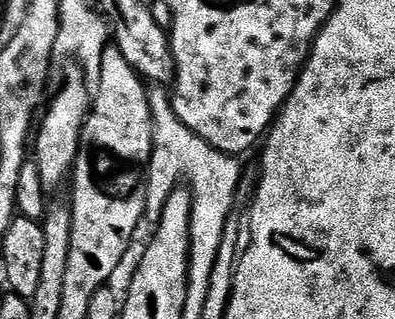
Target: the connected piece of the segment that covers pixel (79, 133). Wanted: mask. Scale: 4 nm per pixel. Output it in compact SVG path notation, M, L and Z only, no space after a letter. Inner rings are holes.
M82 69L68 72L66 84L59 89L58 96L55 99L53 96L49 100L50 112L46 116L44 116L45 114L41 116L40 126L36 131L36 142L32 147L32 155L38 164L40 177L47 188L54 189L54 187L60 186L65 179L67 182L79 162L78 150L81 152L84 147L84 128L92 106L92 91L91 88L90 91L86 88L86 80L88 80L88 75Z

